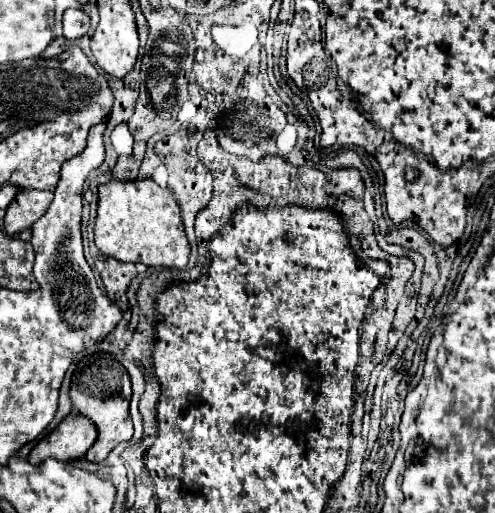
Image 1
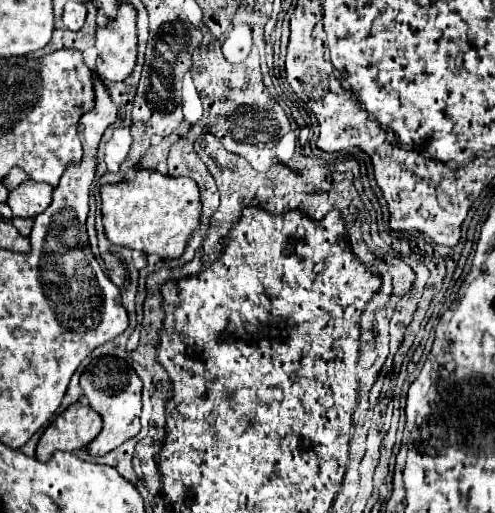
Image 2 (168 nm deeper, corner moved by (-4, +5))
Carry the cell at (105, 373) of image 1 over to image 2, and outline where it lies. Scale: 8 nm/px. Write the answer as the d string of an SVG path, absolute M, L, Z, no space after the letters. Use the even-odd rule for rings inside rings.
M110 341L90 353L90 363L86 365L80 387L94 411L100 413L104 421L104 429L100 435L88 445L88 453L92 457L106 455L108 451L116 449L124 441L132 439L140 431L140 391L142 391L142 379L136 375L130 357L124 349L124 345L118 341Z

